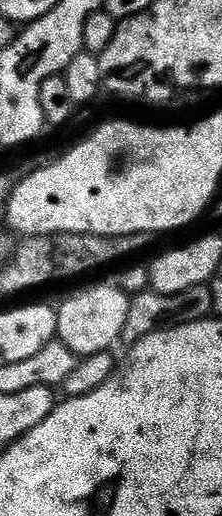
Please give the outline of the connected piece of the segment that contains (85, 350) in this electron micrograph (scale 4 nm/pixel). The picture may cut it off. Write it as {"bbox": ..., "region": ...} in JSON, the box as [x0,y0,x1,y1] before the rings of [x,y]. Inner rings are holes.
{"bbox":[55,284,130,359],"region":[[[114,284],[87,286],[84,290],[77,291],[72,298],[65,299],[61,304],[58,303],[55,318],[58,341],[64,342],[80,359],[108,351],[115,341],[118,343],[122,339],[130,307],[129,295]]]}

